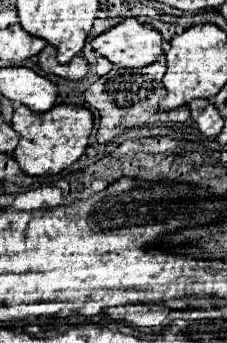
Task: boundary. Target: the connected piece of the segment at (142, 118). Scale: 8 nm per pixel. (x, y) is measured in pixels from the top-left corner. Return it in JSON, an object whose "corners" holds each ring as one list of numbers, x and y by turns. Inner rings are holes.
{"corners":[[155,61,147,67,141,67,141,69,119,69,119,67,113,67,107,75,99,77,93,85,87,87,87,91,83,93,87,105,91,109,97,109,99,111,99,129,97,129,97,141,99,143,111,143,117,135,121,135,125,129,131,129,131,127,145,127,145,125,151,125,151,123,183,123,189,119,191,111,187,105,181,105,173,111,161,111,159,103,161,99,165,99,167,91,161,83,163,75,165,75,167,67,165,63,161,61]]}

